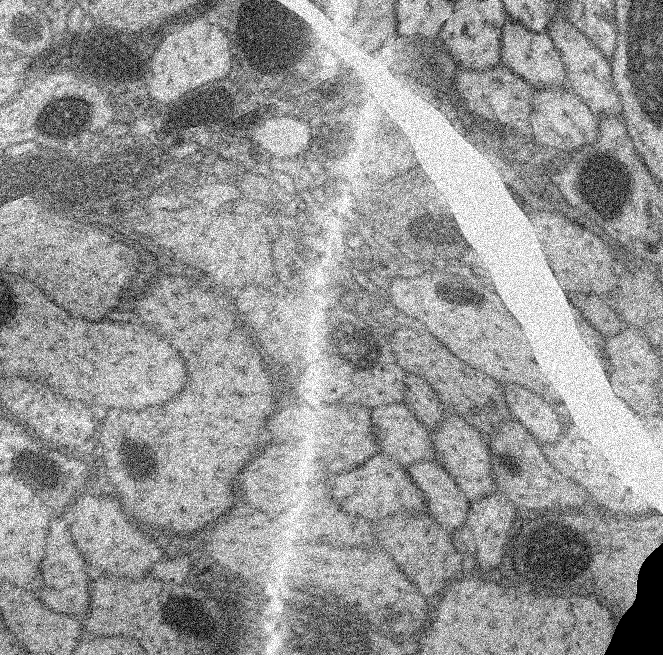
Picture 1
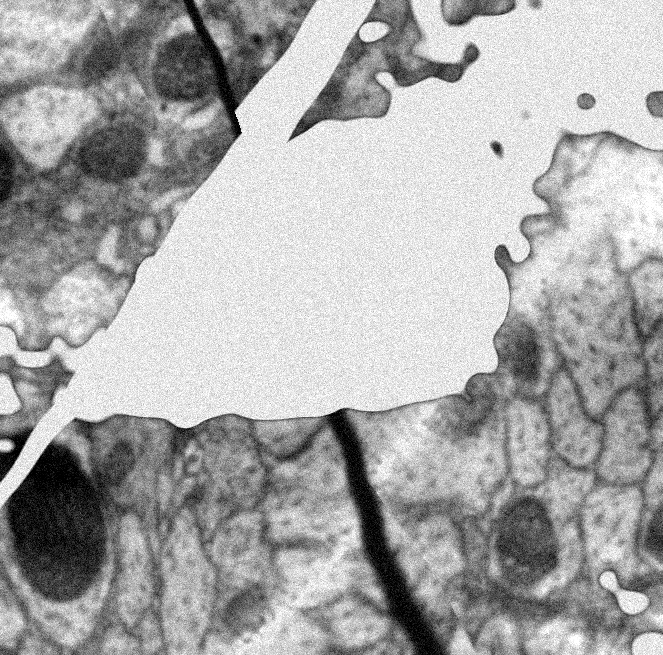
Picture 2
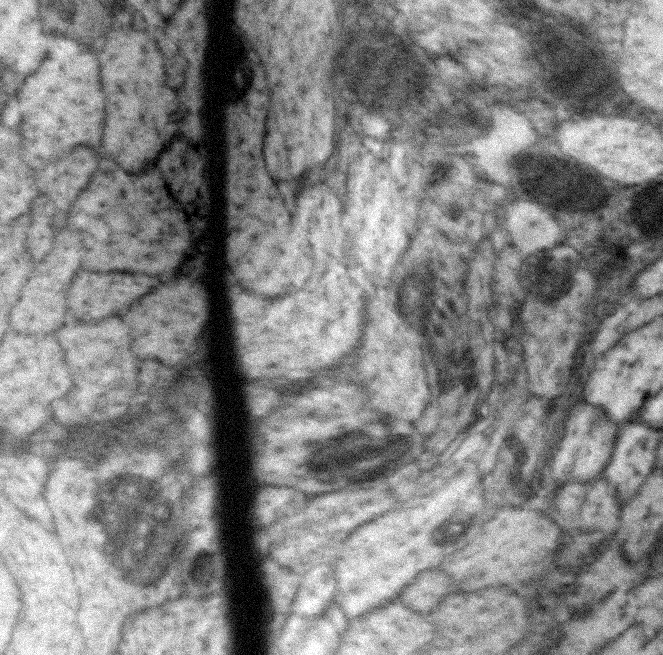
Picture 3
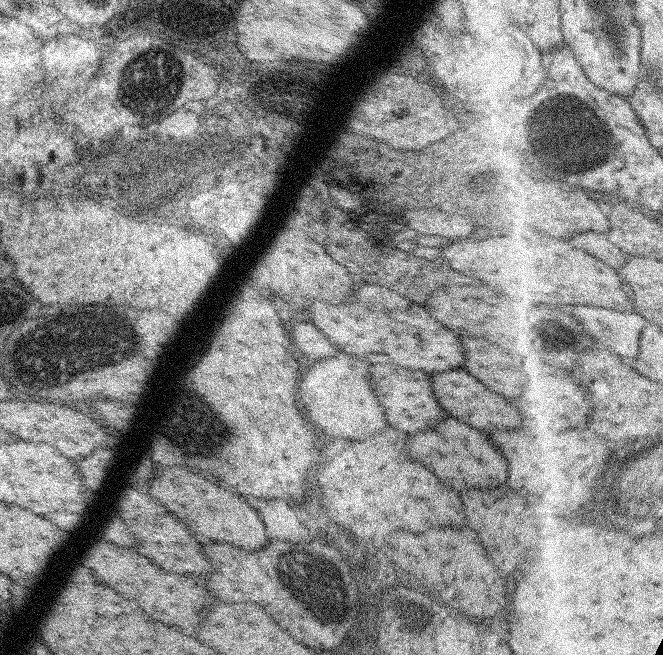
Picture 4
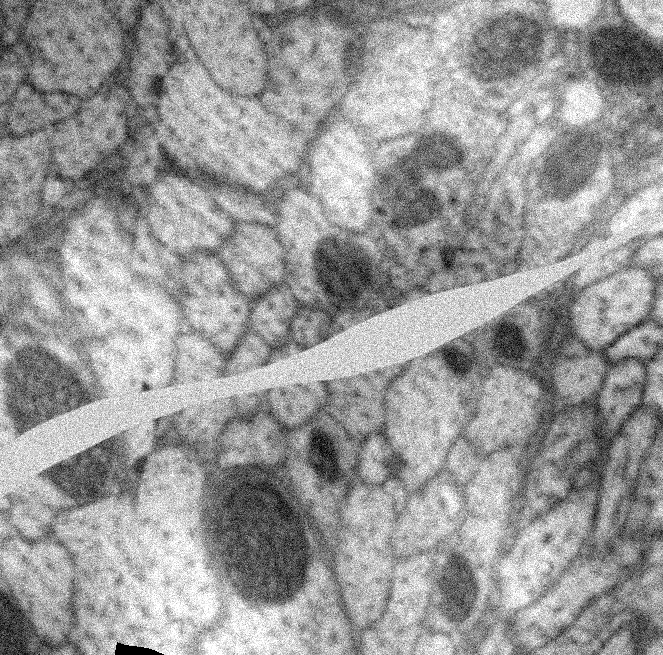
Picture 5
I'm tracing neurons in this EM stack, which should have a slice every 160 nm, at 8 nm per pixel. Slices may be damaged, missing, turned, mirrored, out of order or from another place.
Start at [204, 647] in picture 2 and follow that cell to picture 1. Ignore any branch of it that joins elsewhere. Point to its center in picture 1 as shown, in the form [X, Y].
[537, 416]

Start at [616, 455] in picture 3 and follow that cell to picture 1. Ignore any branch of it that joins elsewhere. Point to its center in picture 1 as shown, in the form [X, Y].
[533, 58]

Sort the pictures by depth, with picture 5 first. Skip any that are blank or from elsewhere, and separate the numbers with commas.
5, 3, 1, 4, 2

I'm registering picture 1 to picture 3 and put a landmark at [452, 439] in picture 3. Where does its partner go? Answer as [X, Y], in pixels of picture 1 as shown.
[345, 272]

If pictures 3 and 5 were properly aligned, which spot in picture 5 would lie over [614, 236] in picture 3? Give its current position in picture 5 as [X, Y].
[640, 131]

